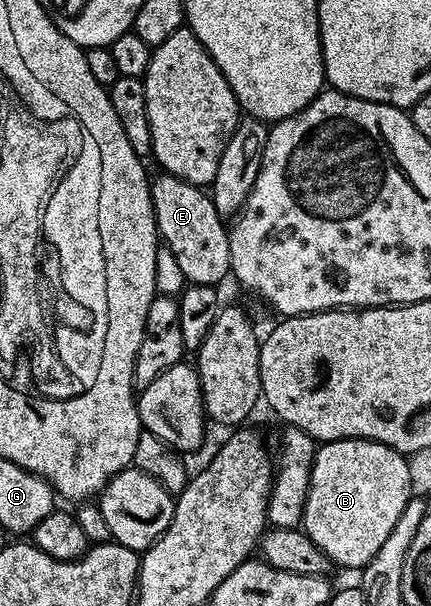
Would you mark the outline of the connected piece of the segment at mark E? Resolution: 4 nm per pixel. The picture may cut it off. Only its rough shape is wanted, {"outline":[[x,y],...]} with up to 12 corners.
{"outline":[[152,178],[164,248],[188,284],[231,273],[221,212],[202,186]]}

